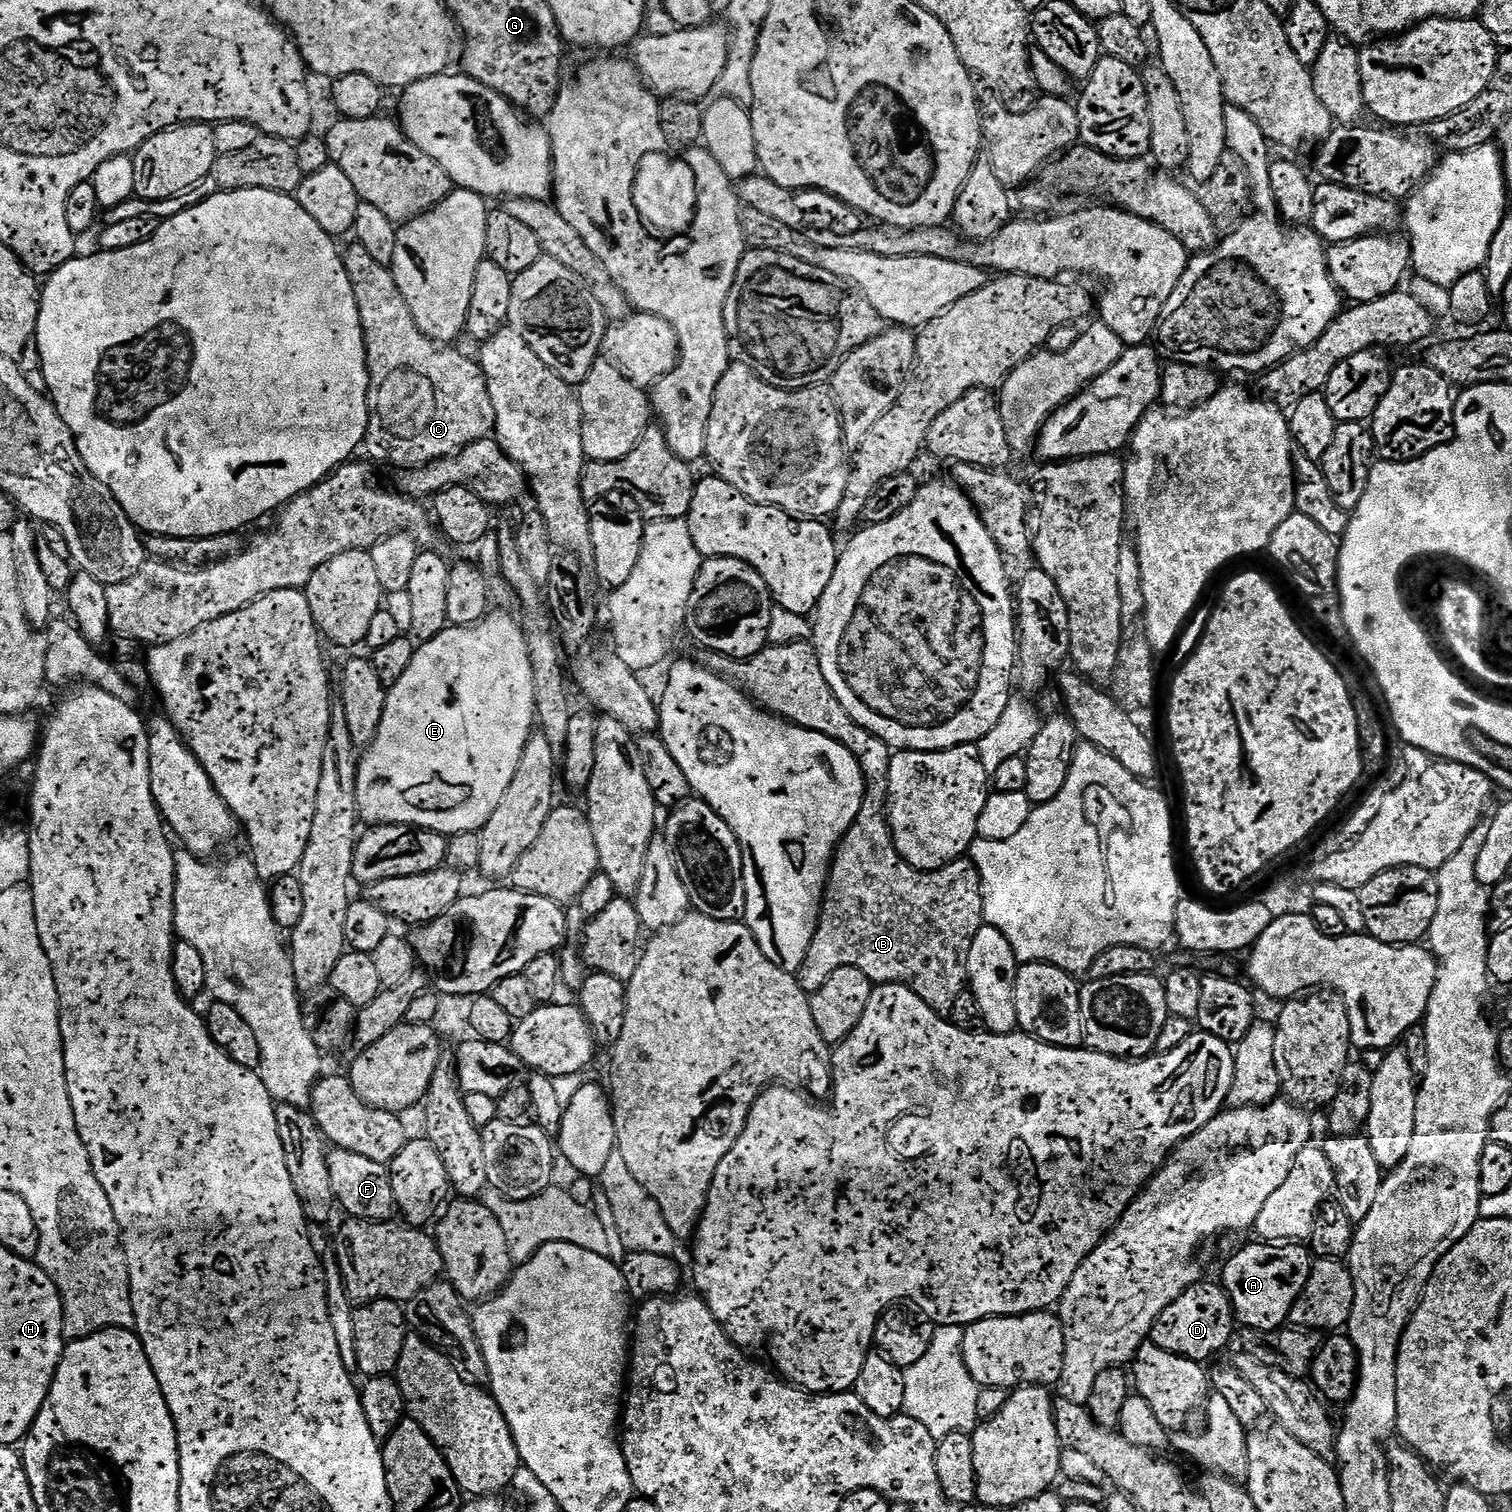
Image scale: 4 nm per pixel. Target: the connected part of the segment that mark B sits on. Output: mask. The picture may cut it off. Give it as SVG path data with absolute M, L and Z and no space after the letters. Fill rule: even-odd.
M801 639L792 644L766 646L751 660L737 663L733 667L736 669L730 673L731 679L739 687L772 715L790 724L799 724L801 728L826 734L849 748L860 761L864 775L862 810L858 810L858 818L854 818L850 830L836 845L836 854L828 870L828 882L824 886L820 922L816 925L812 945L810 950L806 950L806 958L802 958L798 973L800 989L809 994L822 990L822 982L826 982L834 970L842 970L842 966L854 966L862 970L862 974L866 974L873 985L901 984L914 990L914 994L918 994L918 998L922 998L922 1002L926 1002L926 1006L936 1012L951 1013L958 994L966 991L968 959L974 934L978 934L978 930L986 923L980 875L976 865L968 858L943 864L933 872L920 872L900 857L892 841L892 829L888 827L888 775L894 759L893 753L883 740L858 726L854 718L846 714L846 706L838 702L834 690L830 690L830 682L826 682L826 674L822 674L815 647L806 643Z

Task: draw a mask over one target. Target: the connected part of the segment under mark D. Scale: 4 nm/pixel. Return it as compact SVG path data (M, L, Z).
M1196 1286L1187 1288L1177 1300L1166 1306L1166 1310L1162 1310L1162 1314L1158 1314L1150 1340L1162 1346L1162 1350L1170 1350L1170 1354L1208 1362L1231 1342L1232 1327L1237 1327L1238 1321L1227 1295L1203 1296L1198 1289Z

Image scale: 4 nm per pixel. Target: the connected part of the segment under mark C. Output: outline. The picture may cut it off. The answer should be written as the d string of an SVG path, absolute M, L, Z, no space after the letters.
M352 242L348 249L346 247L343 249L342 255L346 274L350 278L350 286L354 290L354 302L358 302L358 314L362 322L364 345L368 355L368 433L364 435L363 443L363 447L368 448L369 457L367 456L367 459L377 465L393 464L396 470L413 469L434 464L437 460L445 460L447 456L456 456L467 444L472 444L475 440L489 439L496 426L496 415L494 414L494 402L490 402L488 383L479 363L473 357L471 360L470 357L455 352L455 347L437 344L435 340L431 340L429 336L422 334L422 330L418 328L418 322L414 320L414 314L410 312L410 306L406 306L406 298L402 298L402 290L398 290L398 282L394 282L391 267L382 262L377 262L370 255L370 250L366 250L366 246L362 246L359 242Z

